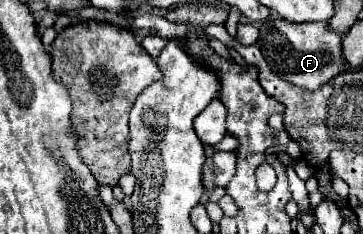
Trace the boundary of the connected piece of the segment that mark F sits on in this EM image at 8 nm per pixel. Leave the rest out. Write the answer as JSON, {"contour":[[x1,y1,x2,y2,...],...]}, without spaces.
{"contour":[[269,17,261,25,259,33,259,47,273,69,281,79,303,87,303,89,317,89,325,85,331,77,345,71,345,59,341,55,341,35,327,29,327,23,291,23,281,17]]}

